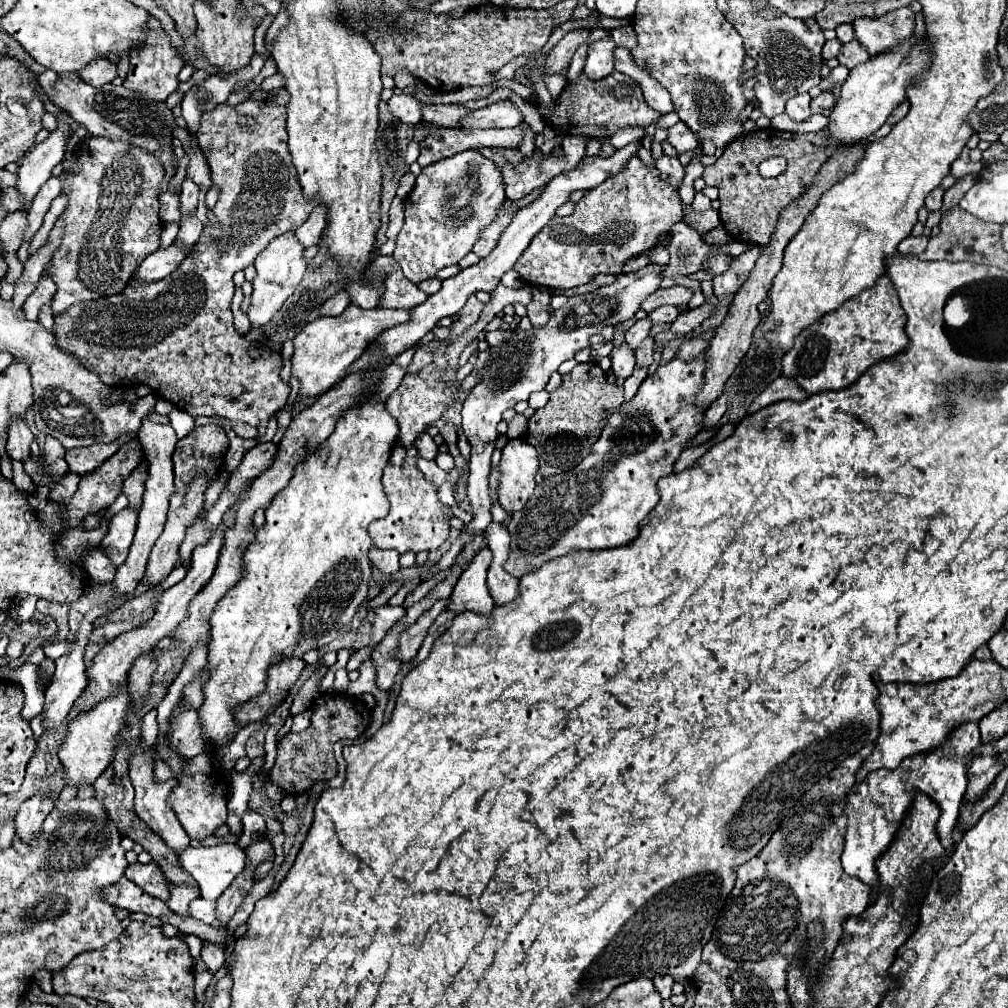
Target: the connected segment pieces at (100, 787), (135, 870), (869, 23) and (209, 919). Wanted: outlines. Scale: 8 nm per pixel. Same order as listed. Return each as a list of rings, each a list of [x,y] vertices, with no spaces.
[[[112,765],[94,781],[96,797],[102,799],[110,819],[118,825],[118,829],[124,833],[130,827],[130,819],[134,817],[134,787],[130,783],[130,777],[118,779]]]
[[[150,861],[146,865],[132,863],[132,865],[128,865],[124,875],[152,897],[158,897],[158,899],[166,901],[166,895],[170,895],[168,893],[168,881],[154,861]]]
[[[900,7],[878,19],[856,19],[852,25],[860,45],[874,57],[910,39],[914,31],[914,13],[910,7]]]
[[[196,897],[194,901],[190,901],[190,907],[188,907],[188,913],[190,917],[202,921],[202,923],[216,923],[216,915],[214,915],[214,905],[216,903],[210,903],[202,897]]]

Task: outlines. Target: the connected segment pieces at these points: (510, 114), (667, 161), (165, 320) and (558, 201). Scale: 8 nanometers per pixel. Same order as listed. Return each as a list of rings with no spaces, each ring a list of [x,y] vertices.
[[[498,101],[498,103],[484,107],[484,109],[472,111],[460,123],[460,127],[462,129],[470,129],[470,127],[516,127],[516,125],[522,125],[522,121],[524,121],[524,115],[516,107],[516,103]]]
[[[662,155],[660,159],[656,159],[654,161],[656,163],[656,167],[660,169],[660,171],[664,171],[664,173],[668,173],[668,183],[674,187],[674,189],[680,189],[680,185],[682,185],[682,179],[684,179],[684,167],[680,165],[680,161],[678,159],[672,159],[672,157],[666,157],[666,155]]]
[[[222,103],[202,115],[196,139],[210,165],[212,183],[220,189],[218,203],[212,209],[218,223],[208,223],[208,227],[204,227],[194,251],[170,277],[154,283],[128,283],[118,295],[102,297],[94,303],[78,303],[70,307],[66,315],[54,317],[54,337],[58,347],[94,369],[106,385],[118,389],[148,385],[158,397],[168,399],[192,417],[222,415],[230,421],[254,427],[268,423],[270,415],[286,405],[290,385],[278,375],[280,357],[276,353],[262,349],[260,359],[250,359],[248,347],[252,341],[236,333],[230,311],[234,295],[232,275],[252,265],[256,255],[264,251],[272,239],[302,225],[316,205],[316,199],[306,199],[302,195],[286,149],[286,109],[264,105],[262,111],[264,113],[258,117],[244,117]]]
[[[636,139],[636,141],[628,143],[624,149],[618,149],[612,157],[601,158],[593,156],[592,161],[590,161],[590,159],[588,159],[588,161],[582,161],[576,169],[566,171],[554,177],[546,187],[544,187],[544,191],[540,193],[538,199],[534,199],[534,201],[532,201],[530,205],[526,205],[524,209],[518,209],[518,213],[512,217],[512,223],[510,223],[510,225],[506,227],[506,231],[502,233],[500,243],[496,245],[496,249],[494,249],[488,257],[480,259],[476,265],[472,265],[472,267],[468,267],[468,269],[462,269],[458,275],[446,279],[446,281],[442,283],[442,289],[440,289],[438,293],[430,295],[430,297],[426,299],[426,303],[422,303],[422,305],[414,307],[414,311],[410,311],[410,319],[408,319],[406,323],[396,325],[396,327],[384,331],[384,333],[376,339],[374,349],[364,351],[364,355],[362,355],[358,361],[354,361],[354,365],[350,367],[350,373],[360,371],[360,369],[368,369],[368,367],[372,367],[372,365],[388,365],[388,363],[392,363],[392,357],[396,357],[398,353],[402,353],[402,351],[410,349],[412,345],[416,345],[428,331],[432,331],[432,329],[436,327],[436,323],[438,323],[442,317],[452,317],[452,315],[456,315],[456,313],[466,305],[466,301],[468,301],[468,297],[470,297],[472,293],[476,293],[476,291],[492,291],[492,289],[500,283],[500,277],[502,277],[506,271],[510,271],[510,269],[514,267],[514,263],[518,261],[518,257],[522,255],[522,251],[530,245],[532,237],[554,217],[557,208],[569,200],[572,194],[571,192],[598,187],[598,185],[604,183],[608,177],[612,177],[612,175],[616,175],[618,171],[622,171],[622,169],[626,167],[626,163],[630,161],[630,157],[638,155],[640,145],[642,145],[642,141]]]

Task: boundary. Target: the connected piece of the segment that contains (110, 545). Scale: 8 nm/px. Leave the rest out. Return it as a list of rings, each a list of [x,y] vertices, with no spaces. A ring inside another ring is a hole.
[[[122,509],[110,519],[108,533],[102,539],[100,549],[112,561],[114,567],[120,567],[126,561],[134,529],[136,529],[136,511],[132,509]]]

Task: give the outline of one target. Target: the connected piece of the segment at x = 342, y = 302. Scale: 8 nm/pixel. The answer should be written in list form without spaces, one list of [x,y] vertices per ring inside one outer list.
[[[336,293],[334,297],[330,297],[322,307],[320,307],[320,315],[328,315],[328,317],[338,317],[344,313],[344,309],[350,305],[350,299],[346,293]]]

